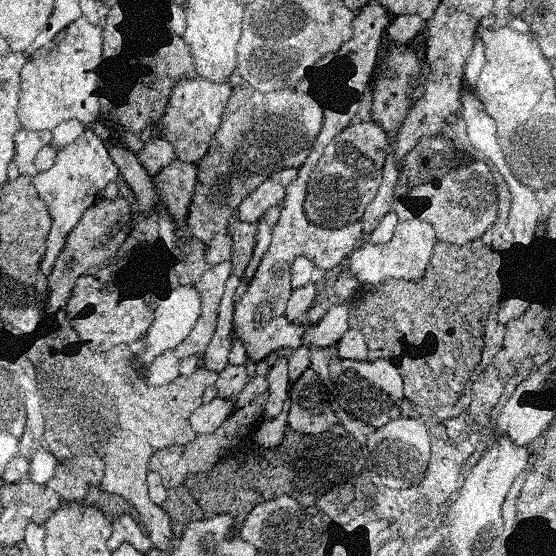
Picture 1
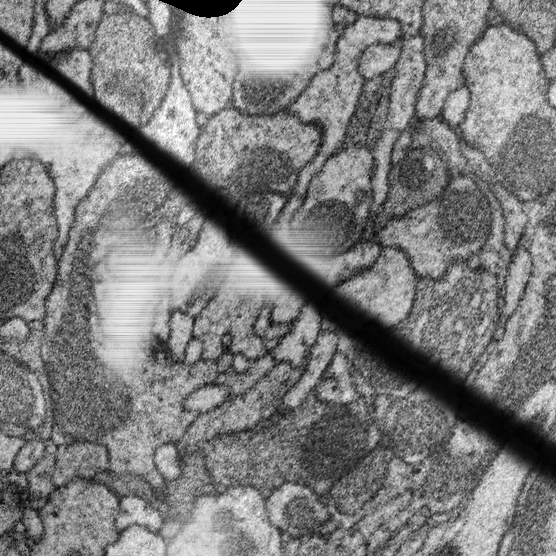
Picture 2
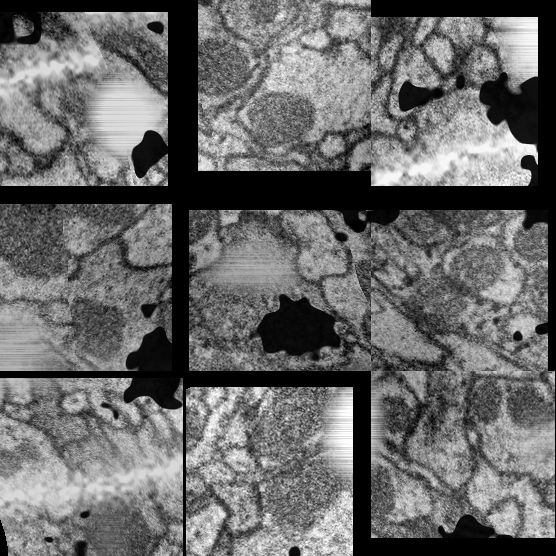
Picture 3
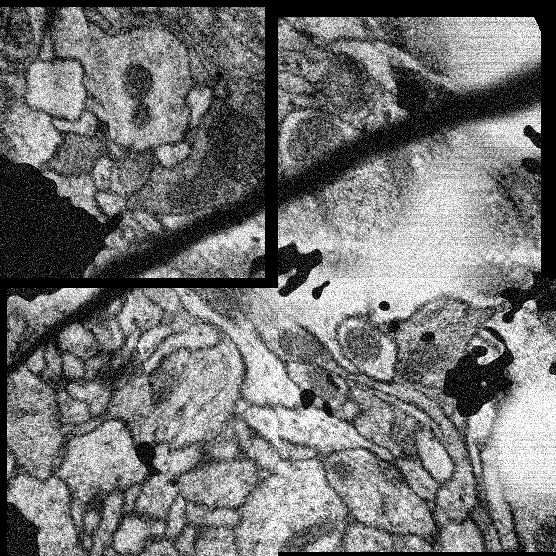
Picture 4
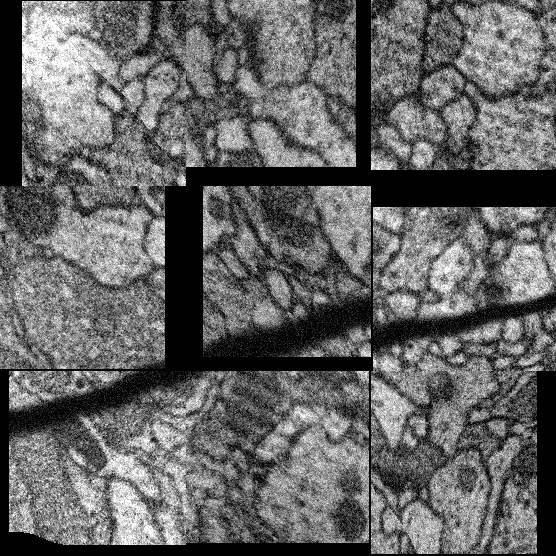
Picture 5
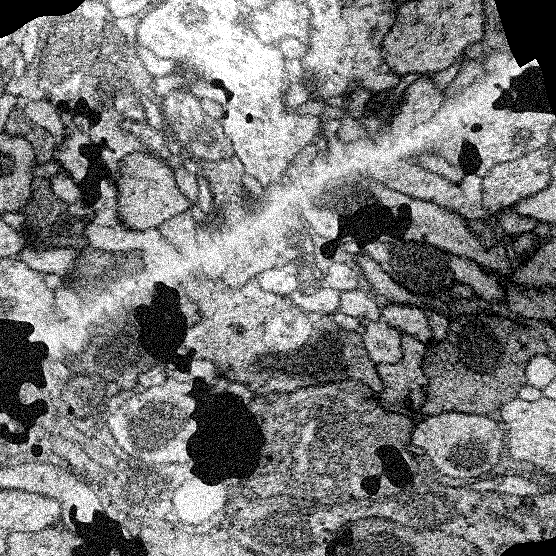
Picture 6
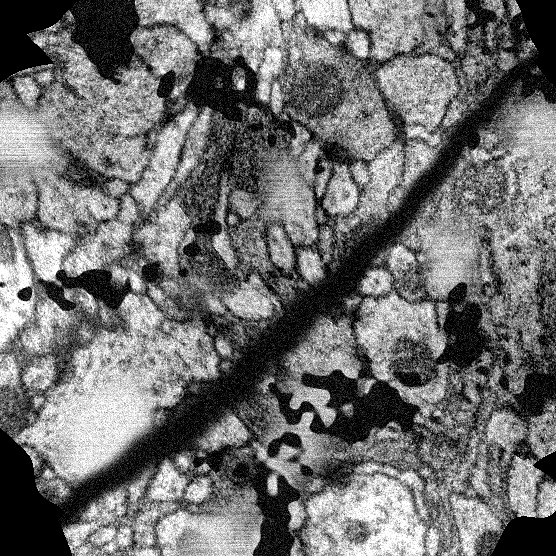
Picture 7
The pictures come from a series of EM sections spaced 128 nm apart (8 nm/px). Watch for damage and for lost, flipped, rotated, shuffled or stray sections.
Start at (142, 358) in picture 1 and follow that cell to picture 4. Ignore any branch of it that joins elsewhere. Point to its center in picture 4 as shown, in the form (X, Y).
(267, 380)

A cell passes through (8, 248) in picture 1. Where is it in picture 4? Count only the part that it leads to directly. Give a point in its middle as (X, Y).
(28, 424)

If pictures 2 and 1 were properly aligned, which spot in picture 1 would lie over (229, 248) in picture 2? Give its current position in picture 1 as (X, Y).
(213, 283)

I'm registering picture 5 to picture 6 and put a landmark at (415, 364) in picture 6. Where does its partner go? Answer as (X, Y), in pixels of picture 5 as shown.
(129, 216)

